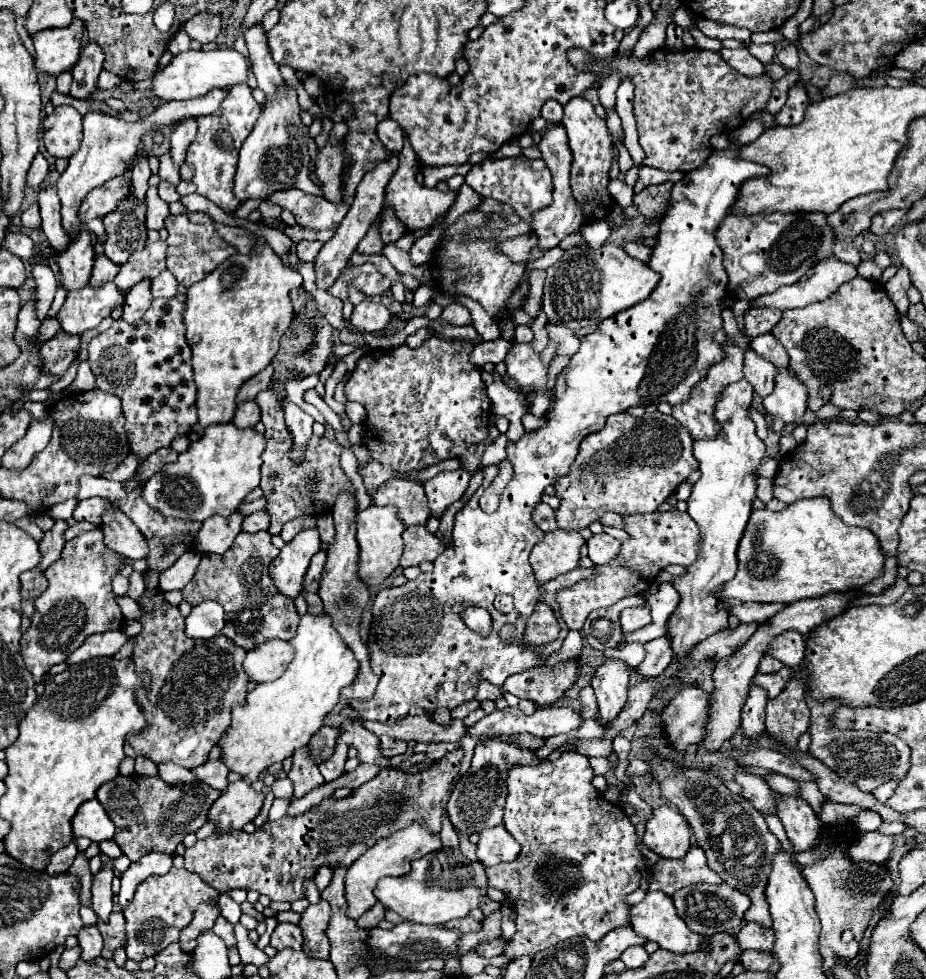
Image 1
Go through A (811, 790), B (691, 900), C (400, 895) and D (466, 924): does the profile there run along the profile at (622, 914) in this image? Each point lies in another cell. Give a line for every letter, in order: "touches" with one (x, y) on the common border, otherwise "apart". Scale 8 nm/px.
A: apart
B: apart
C: touches (486, 876)
D: apart

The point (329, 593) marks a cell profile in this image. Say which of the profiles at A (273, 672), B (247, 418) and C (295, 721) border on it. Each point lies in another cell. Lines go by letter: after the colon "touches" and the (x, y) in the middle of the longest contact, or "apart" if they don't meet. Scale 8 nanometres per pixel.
A: apart
B: apart
C: touches (348, 649)

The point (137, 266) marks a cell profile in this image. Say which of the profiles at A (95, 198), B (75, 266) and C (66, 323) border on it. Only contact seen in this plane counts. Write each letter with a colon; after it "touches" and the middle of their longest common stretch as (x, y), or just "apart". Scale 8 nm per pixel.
A: apart
B: apart
C: touches (118, 288)

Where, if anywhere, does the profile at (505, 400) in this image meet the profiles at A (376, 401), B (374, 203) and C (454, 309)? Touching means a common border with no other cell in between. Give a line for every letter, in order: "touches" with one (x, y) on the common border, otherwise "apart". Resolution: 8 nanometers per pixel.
A: touches (488, 399)
B: apart
C: apart

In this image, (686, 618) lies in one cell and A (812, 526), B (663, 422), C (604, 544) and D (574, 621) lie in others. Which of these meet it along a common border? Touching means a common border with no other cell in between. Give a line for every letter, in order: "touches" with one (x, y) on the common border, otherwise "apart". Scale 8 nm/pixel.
A: touches (736, 559)
B: touches (694, 455)
C: apart
D: touches (698, 535)

